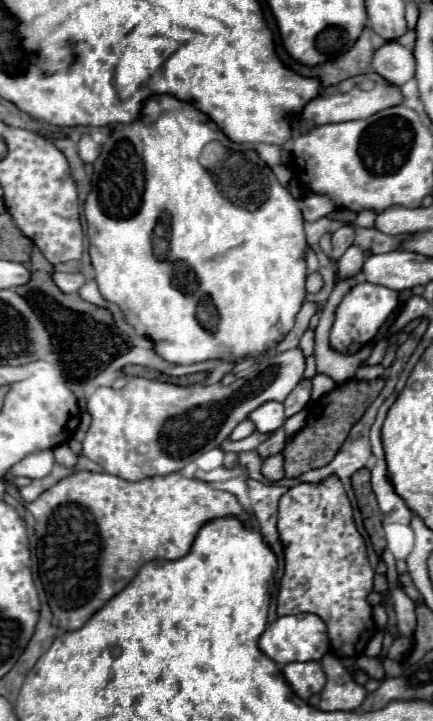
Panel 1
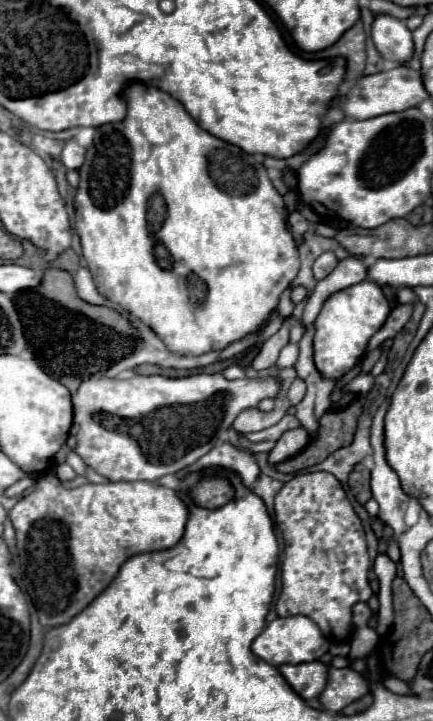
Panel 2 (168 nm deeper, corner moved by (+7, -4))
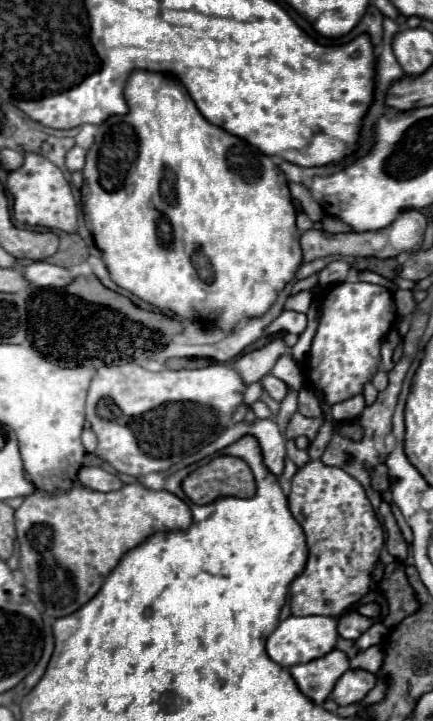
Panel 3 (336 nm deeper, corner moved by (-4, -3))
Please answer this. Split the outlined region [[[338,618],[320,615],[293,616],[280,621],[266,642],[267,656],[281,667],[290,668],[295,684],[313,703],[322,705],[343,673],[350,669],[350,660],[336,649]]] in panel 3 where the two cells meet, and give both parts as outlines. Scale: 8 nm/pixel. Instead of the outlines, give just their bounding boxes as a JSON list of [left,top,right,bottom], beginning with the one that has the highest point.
[[266,615,338,668],[290,648,350,705]]

